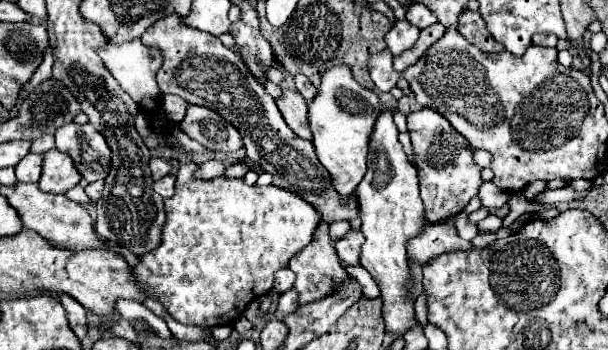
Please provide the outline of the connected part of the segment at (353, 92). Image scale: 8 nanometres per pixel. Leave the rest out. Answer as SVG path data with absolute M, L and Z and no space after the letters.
M335 65L323 73L317 95L309 103L309 127L313 133L315 153L321 165L331 173L333 187L341 195L351 195L367 171L369 141L381 111L379 95L361 87L353 79L351 67Z

